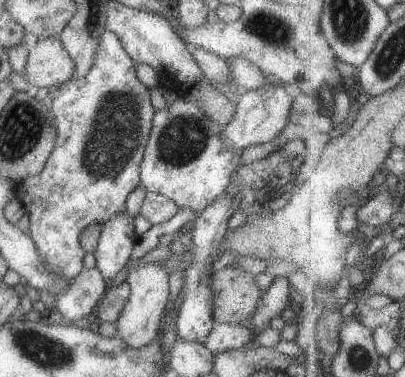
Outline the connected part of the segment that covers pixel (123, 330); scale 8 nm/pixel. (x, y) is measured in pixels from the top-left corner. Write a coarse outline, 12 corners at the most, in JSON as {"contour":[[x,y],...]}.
{"contour":[[153,262],[129,272],[130,296],[115,322],[127,346],[158,335],[169,274]]}

